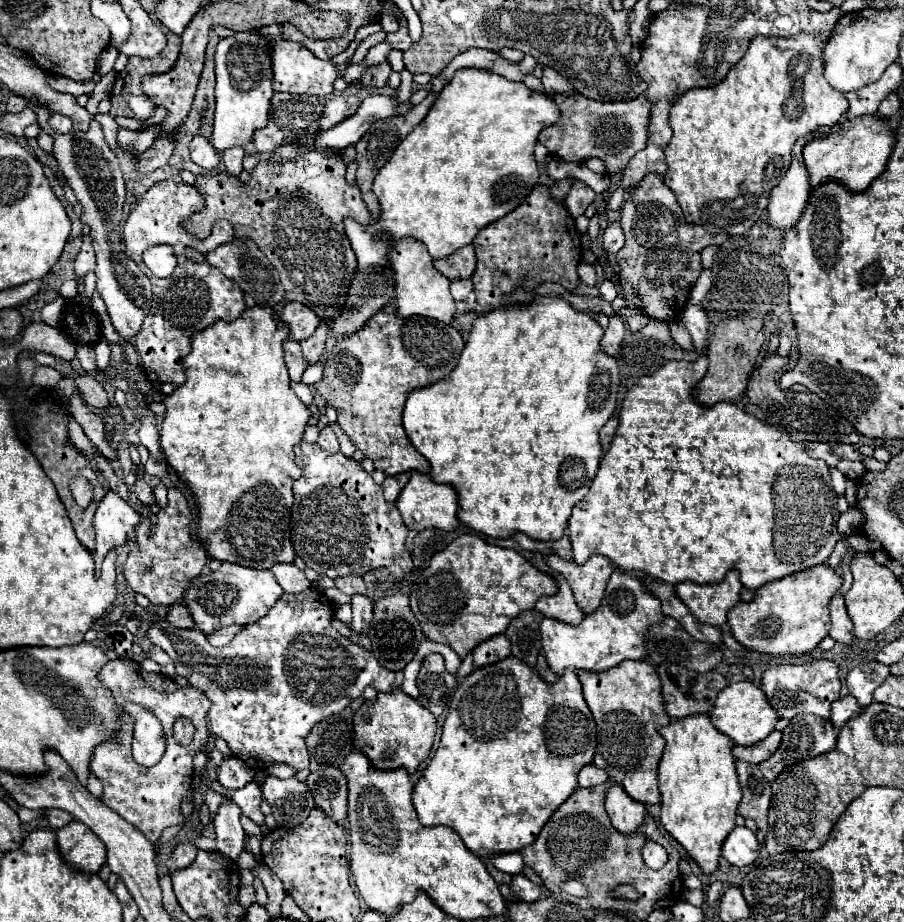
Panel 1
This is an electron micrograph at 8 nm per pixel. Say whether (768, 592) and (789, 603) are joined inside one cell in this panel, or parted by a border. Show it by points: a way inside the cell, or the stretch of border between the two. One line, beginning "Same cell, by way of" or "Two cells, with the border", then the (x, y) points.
Same cell, by way of (787, 594)

